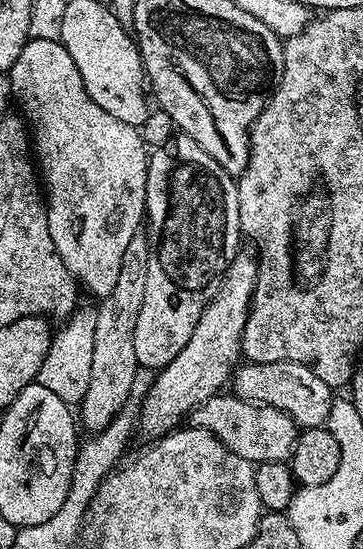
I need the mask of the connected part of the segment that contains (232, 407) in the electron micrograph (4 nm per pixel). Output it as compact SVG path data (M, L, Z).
M218 395L207 399L191 415L194 426L211 435L215 435L235 455L243 459L260 463L262 461L288 462L297 446L299 426L283 411L270 405L259 405L252 401L244 401L239 396Z

